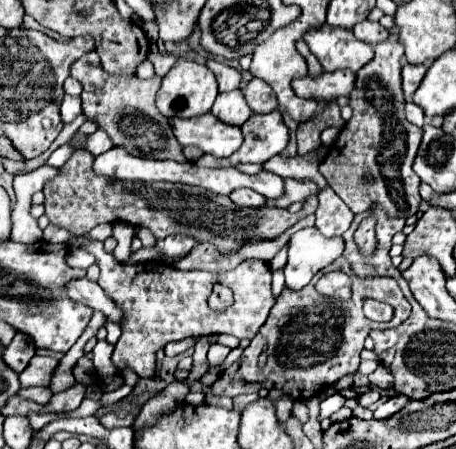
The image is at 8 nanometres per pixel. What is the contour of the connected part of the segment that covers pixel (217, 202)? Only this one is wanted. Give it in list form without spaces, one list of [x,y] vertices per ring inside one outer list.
[[[72,135],[68,145],[74,147],[74,153],[60,167],[58,175],[44,185],[44,207],[50,223],[68,229],[72,235],[86,235],[92,227],[100,223],[116,223],[126,221],[134,227],[148,227],[156,239],[164,239],[172,233],[182,233],[194,237],[198,243],[214,241],[214,245],[228,253],[232,249],[240,249],[244,243],[258,239],[274,239],[292,227],[302,217],[310,215],[318,207],[318,195],[312,195],[304,201],[302,211],[290,213],[286,209],[238,209],[228,197],[210,193],[200,187],[180,187],[174,191],[174,197],[164,195],[152,185],[140,181],[110,181],[106,177],[98,177],[92,169],[94,155],[84,149],[86,135]]]

